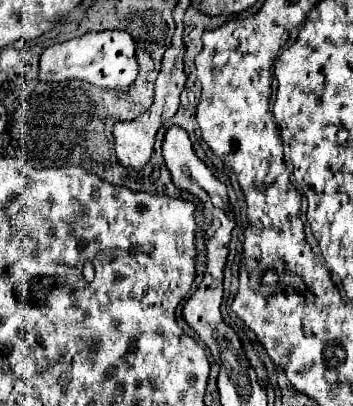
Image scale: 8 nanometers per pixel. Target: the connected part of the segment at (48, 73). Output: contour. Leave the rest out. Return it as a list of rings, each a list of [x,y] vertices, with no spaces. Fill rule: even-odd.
[[[105,30],[105,32],[89,32],[81,38],[73,38],[61,44],[47,46],[41,54],[39,62],[39,78],[45,82],[61,82],[61,80],[83,80],[99,86],[99,60],[103,60],[103,52],[135,52],[131,48],[131,40],[127,40],[127,30]],[[115,36],[119,36],[119,48],[115,48]]]

